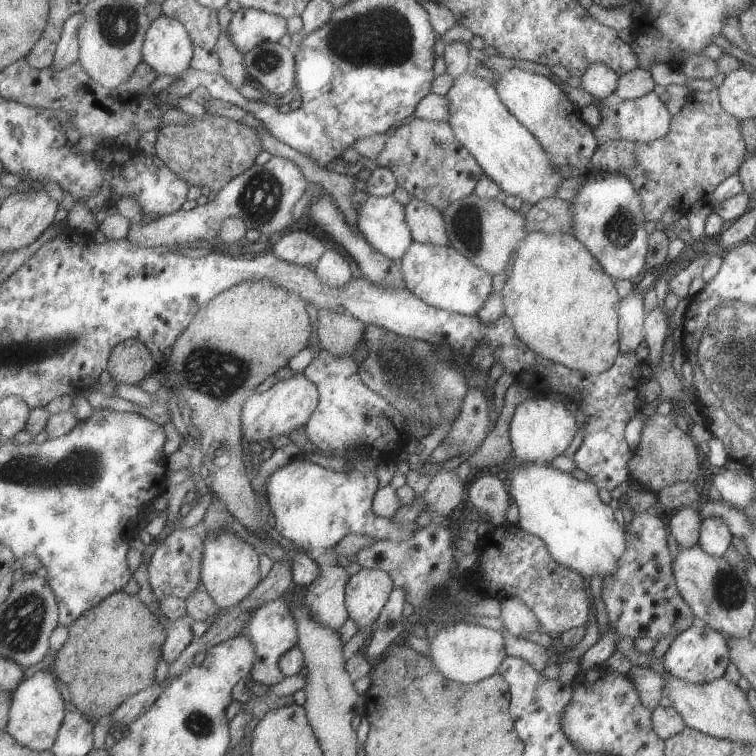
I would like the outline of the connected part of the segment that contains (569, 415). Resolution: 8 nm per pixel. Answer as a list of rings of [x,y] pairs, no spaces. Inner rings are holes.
[[[539,397],[524,400],[516,406],[510,423],[510,442],[517,459],[534,464],[551,464],[552,460],[569,448],[578,432],[576,417],[562,402]]]

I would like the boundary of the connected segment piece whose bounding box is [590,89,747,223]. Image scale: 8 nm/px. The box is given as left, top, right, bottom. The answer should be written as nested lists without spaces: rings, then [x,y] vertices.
[[[718,89],[711,91],[693,91],[685,95],[686,103],[677,114],[671,116],[670,130],[666,136],[652,140],[648,144],[640,141],[612,140],[598,145],[591,158],[591,173],[614,172],[626,176],[636,192],[640,194],[641,211],[645,222],[661,221],[669,210],[686,214],[696,202],[709,201],[711,194],[726,178],[738,174],[740,166],[747,159],[747,146],[742,136],[741,120],[729,115],[721,105]]]

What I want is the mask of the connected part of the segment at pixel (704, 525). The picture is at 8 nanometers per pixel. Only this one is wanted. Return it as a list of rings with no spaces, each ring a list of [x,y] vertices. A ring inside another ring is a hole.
[[[722,518],[701,520],[698,544],[710,556],[723,557],[732,542],[732,533]]]

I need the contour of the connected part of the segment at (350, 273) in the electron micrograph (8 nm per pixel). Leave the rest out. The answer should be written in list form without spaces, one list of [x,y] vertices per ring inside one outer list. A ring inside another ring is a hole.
[[[328,250],[317,262],[317,273],[332,288],[344,288],[354,278],[354,268],[340,250]]]

